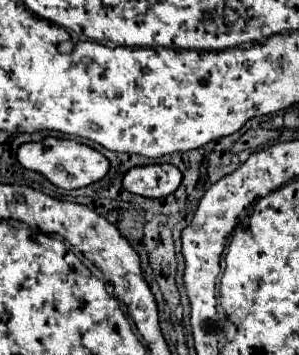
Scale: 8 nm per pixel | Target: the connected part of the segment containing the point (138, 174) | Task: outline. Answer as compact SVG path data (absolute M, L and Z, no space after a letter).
M145 165L133 167L123 177L123 187L141 197L167 197L175 193L181 183L181 171L173 165Z

